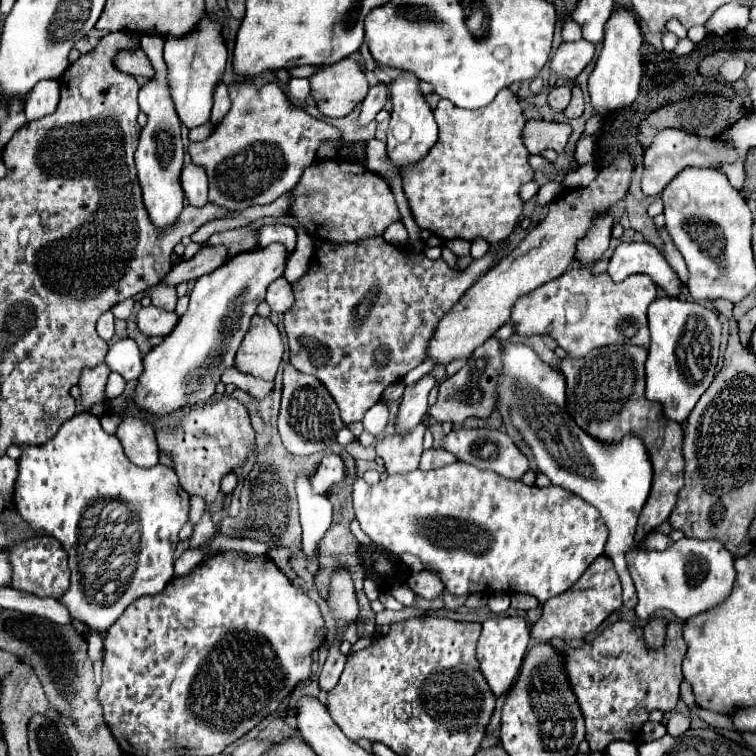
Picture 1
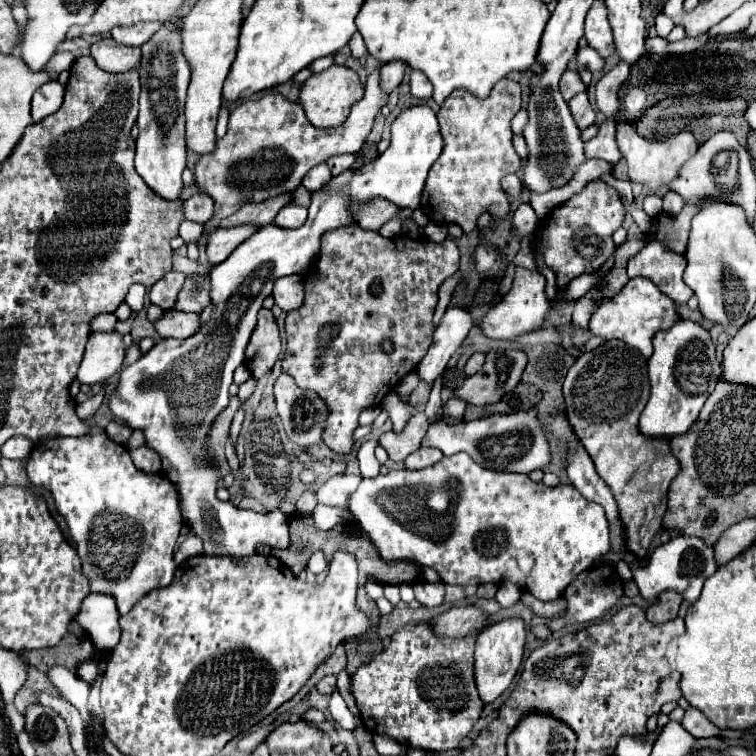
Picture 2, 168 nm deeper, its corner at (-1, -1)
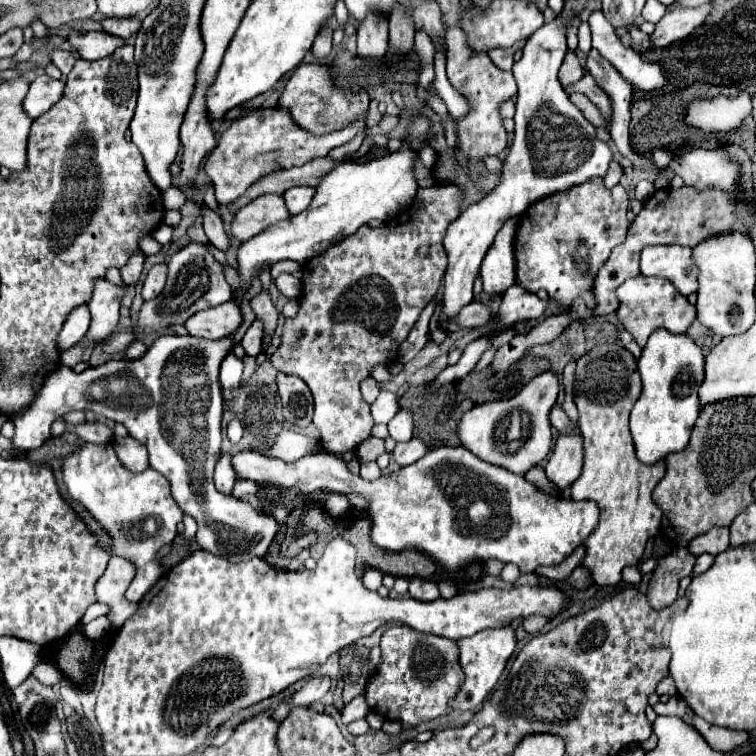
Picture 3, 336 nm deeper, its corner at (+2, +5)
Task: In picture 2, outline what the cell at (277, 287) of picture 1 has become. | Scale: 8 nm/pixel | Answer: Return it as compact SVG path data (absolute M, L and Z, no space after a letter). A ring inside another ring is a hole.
M303 276L279 278L273 288L273 298L281 310L297 310L303 304Z

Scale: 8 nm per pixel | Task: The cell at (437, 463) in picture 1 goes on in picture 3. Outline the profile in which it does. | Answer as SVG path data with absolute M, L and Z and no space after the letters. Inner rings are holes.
M412 438L408 442L398 442L392 454L400 466L408 466L408 464L414 464L416 460L420 460L426 452L428 452L428 446L422 440Z

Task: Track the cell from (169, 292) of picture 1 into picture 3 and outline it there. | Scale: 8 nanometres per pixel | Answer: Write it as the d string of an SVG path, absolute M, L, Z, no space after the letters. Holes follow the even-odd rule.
M166 264L152 266L146 280L144 280L144 286L142 286L142 298L152 300L154 296L158 296L162 292L162 288L166 286L166 276L168 276L168 266Z

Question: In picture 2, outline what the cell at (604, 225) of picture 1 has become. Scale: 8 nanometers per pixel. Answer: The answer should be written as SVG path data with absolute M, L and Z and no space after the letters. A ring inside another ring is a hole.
M597 180L539 220L537 234L533 234L533 246L541 254L543 266L555 272L557 288L565 288L573 278L585 272L597 272L603 268L615 252L613 232L623 224L623 218L625 208L619 192L603 180Z

